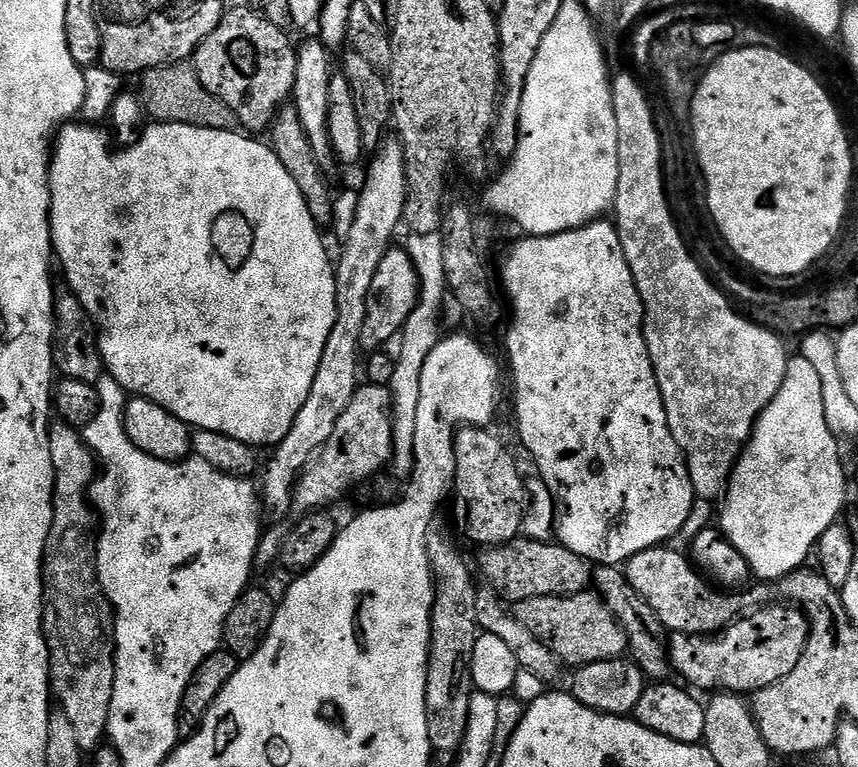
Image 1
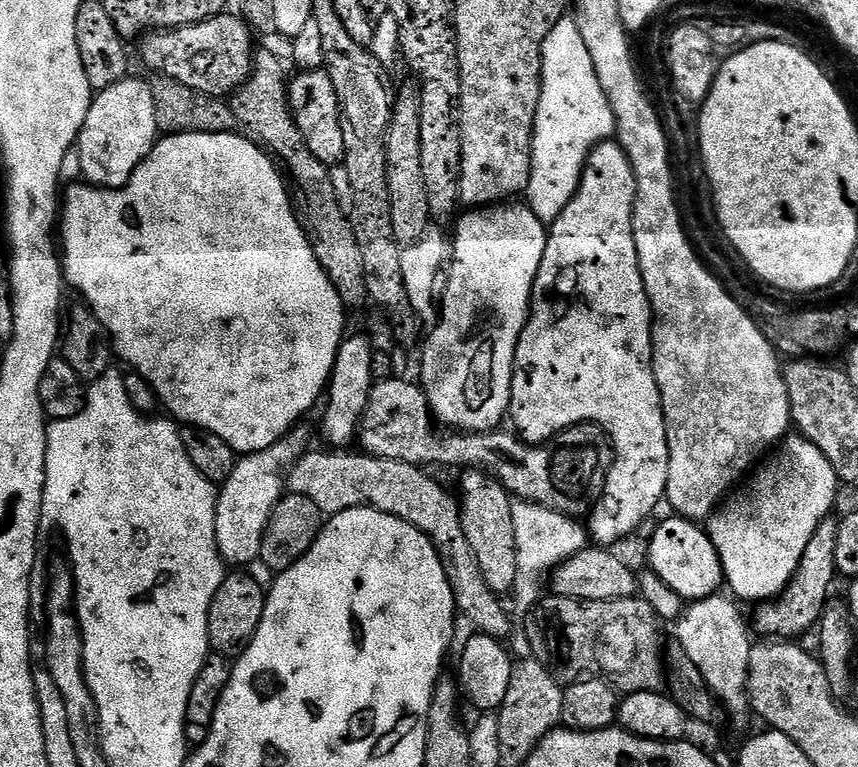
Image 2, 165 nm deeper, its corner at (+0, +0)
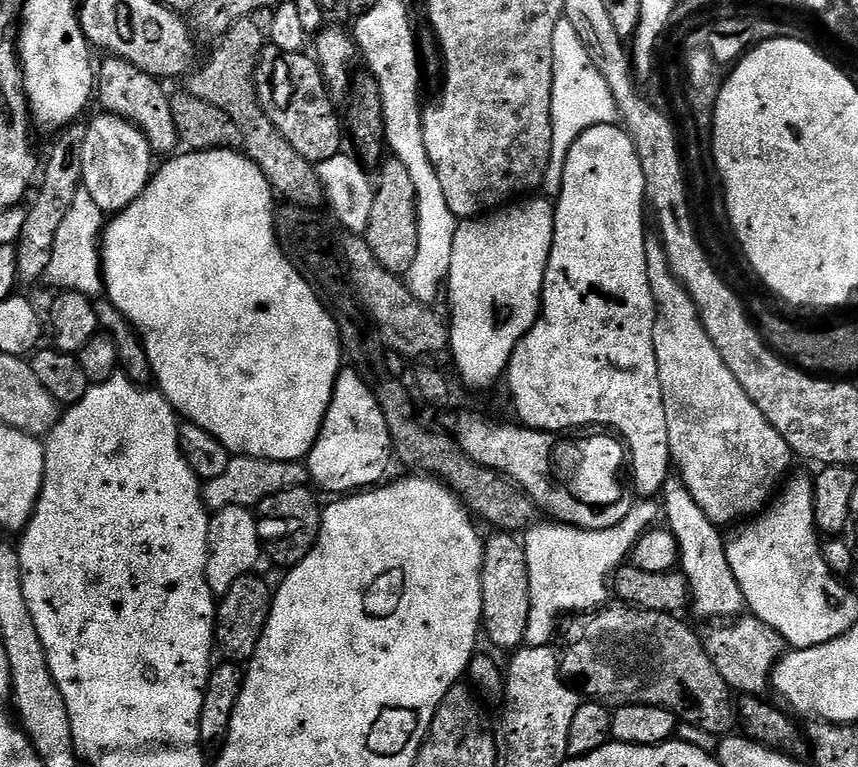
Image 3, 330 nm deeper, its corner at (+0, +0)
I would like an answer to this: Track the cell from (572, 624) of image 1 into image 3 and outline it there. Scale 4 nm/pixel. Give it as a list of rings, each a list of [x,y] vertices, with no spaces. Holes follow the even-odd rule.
[[[627,606],[610,607],[572,614],[563,621],[564,633],[560,636],[558,648],[562,653],[562,671],[565,677],[585,697],[593,701],[609,706],[662,706],[675,714],[677,721],[684,723],[685,720],[690,727],[701,728],[702,731],[716,736],[715,738],[729,735],[738,724],[734,693],[706,654],[701,637],[695,636],[680,621],[679,615],[670,612],[651,612]]]

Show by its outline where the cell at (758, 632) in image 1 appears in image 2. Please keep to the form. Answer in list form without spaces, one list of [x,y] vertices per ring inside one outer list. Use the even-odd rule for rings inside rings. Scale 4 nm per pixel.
[[[835,519],[821,520],[818,530],[806,542],[806,554],[799,562],[799,570],[792,583],[777,597],[776,601],[761,605],[756,618],[752,620],[753,629],[764,638],[796,640],[800,635],[819,623],[820,616],[830,598],[830,586],[838,573],[834,554],[838,543],[838,523]]]

